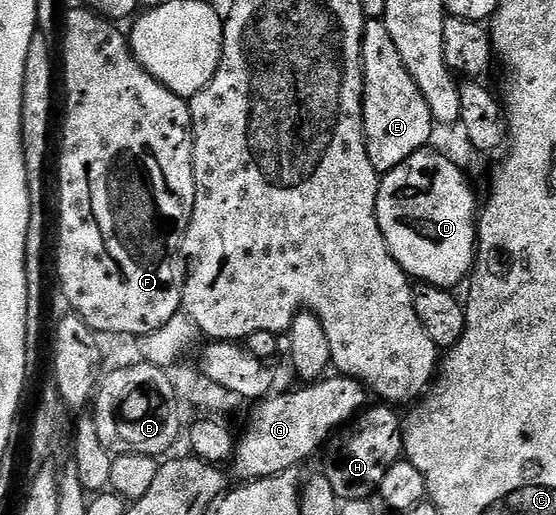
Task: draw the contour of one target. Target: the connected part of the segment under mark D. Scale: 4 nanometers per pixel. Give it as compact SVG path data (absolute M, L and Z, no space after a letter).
M425 147L410 155L398 167L383 174L376 218L382 227L382 235L392 252L392 258L403 267L409 278L417 282L437 285L439 289L451 290L460 280L473 272L478 248L478 205L476 193L468 177L444 153L431 153Z

